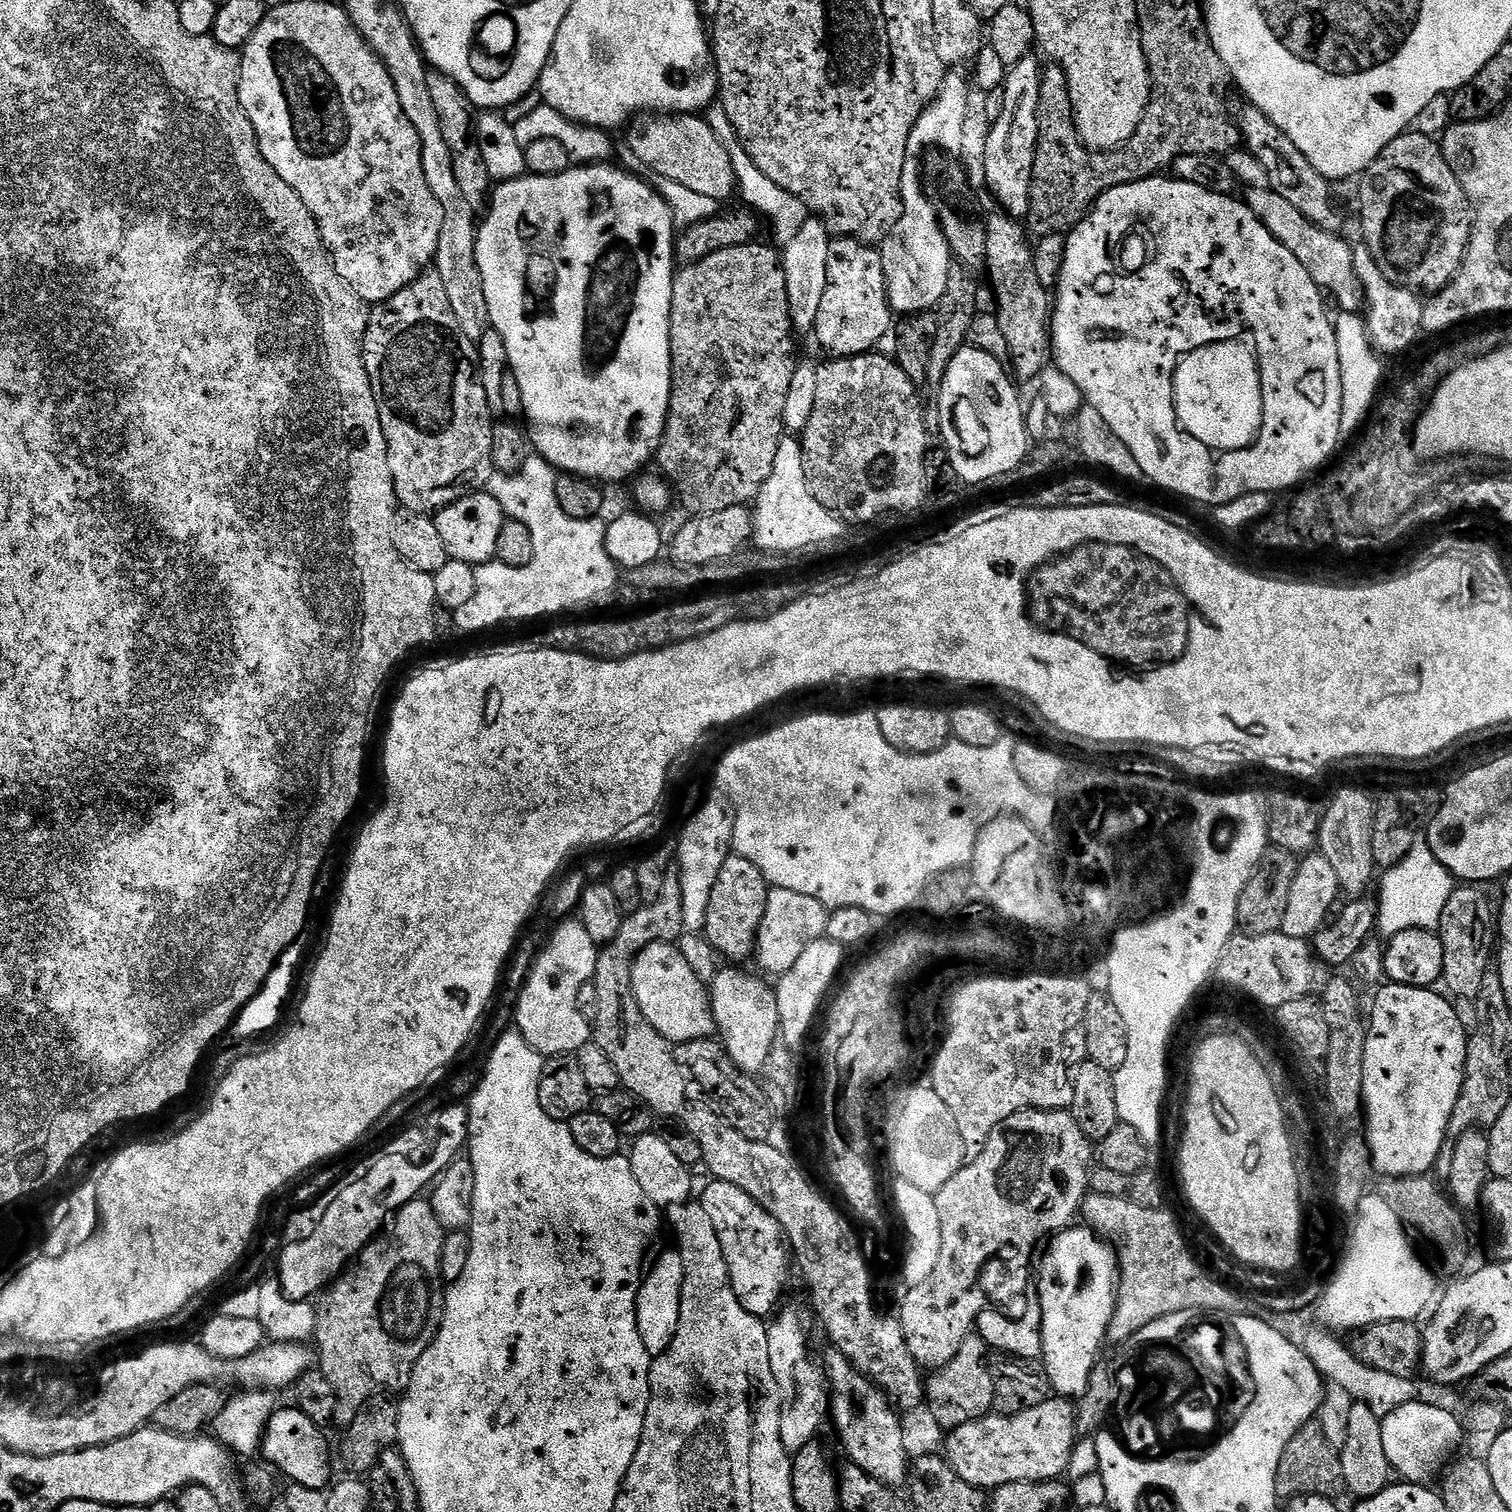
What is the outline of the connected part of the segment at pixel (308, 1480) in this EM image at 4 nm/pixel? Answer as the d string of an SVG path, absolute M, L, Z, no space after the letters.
M291 1406L277 1407L268 1423L268 1430L264 1433L263 1459L273 1469L278 1470L281 1477L289 1476L287 1479L291 1483L327 1489L334 1480L334 1456L333 1453L332 1456L328 1453L328 1440L320 1432L323 1432L321 1425L310 1422L310 1418L306 1418L306 1414L302 1414L298 1409Z

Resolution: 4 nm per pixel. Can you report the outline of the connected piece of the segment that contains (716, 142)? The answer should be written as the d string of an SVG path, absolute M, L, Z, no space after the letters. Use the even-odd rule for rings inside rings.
M644 114L631 121L627 129L626 142L638 154L639 160L646 162L651 174L661 175L689 190L694 190L704 197L725 202L737 191L737 182L734 166L731 165L730 154L724 148L714 130L711 129L707 119L700 114L664 114L657 118L652 114Z

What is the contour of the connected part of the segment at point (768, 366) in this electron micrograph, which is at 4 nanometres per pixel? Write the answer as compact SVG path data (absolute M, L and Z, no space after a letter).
M761 242L734 246L730 250L718 250L697 264L681 267L672 277L672 305L670 306L670 354L672 355L672 397L668 407L668 417L664 427L664 436L660 439L660 449L655 459L660 460L659 471L666 477L667 483L680 495L688 514L703 514L727 510L731 507L747 505L755 501L762 490L766 478L774 470L774 458L778 455L778 442L785 435L782 422L782 406L786 406L786 394L790 391L790 382L798 363L795 356L796 340L790 310L786 302L786 274L782 256L775 247L767 248Z

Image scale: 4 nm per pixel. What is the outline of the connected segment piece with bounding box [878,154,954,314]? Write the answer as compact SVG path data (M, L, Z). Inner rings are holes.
M909 154L902 170L902 182L900 183L900 201L902 202L902 214L898 222L885 240L880 241L878 251L882 258L882 270L884 281L888 291L888 304L896 314L915 314L935 309L940 303L942 294L946 294L946 278L950 278L950 270L954 266L954 257L950 246L946 242L946 236L942 234L940 223L936 217L930 198L924 195L924 181L921 169L918 167L916 156Z

